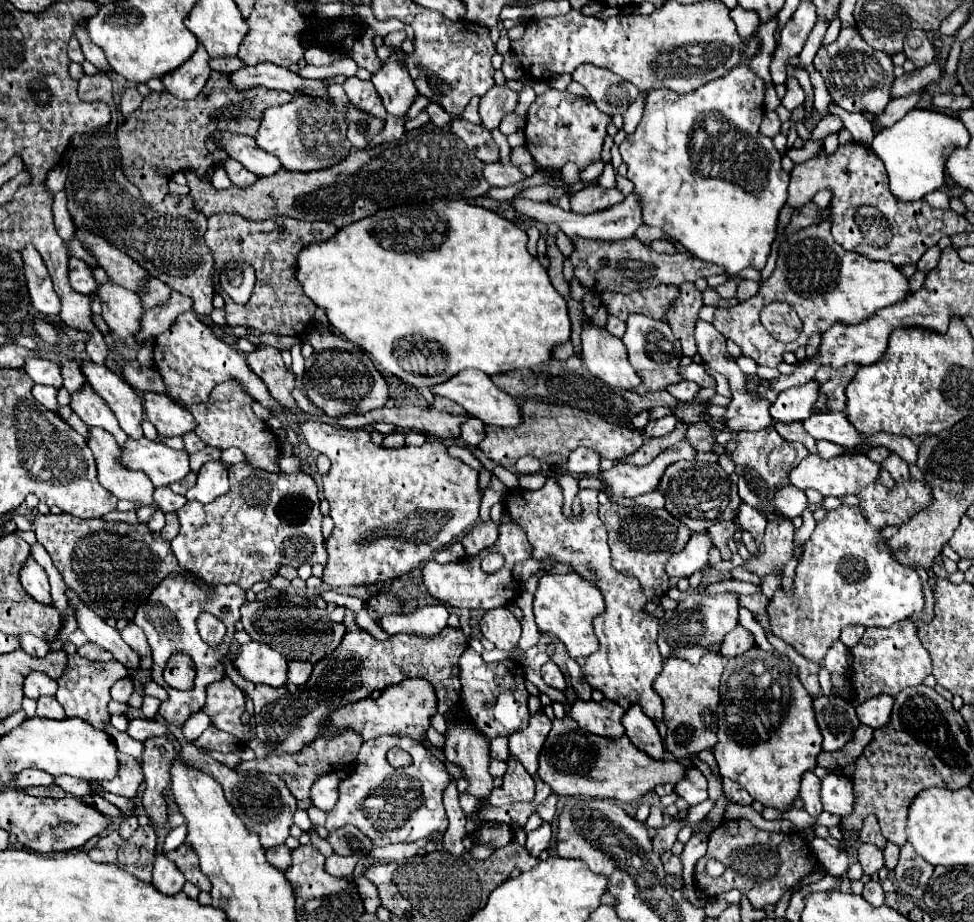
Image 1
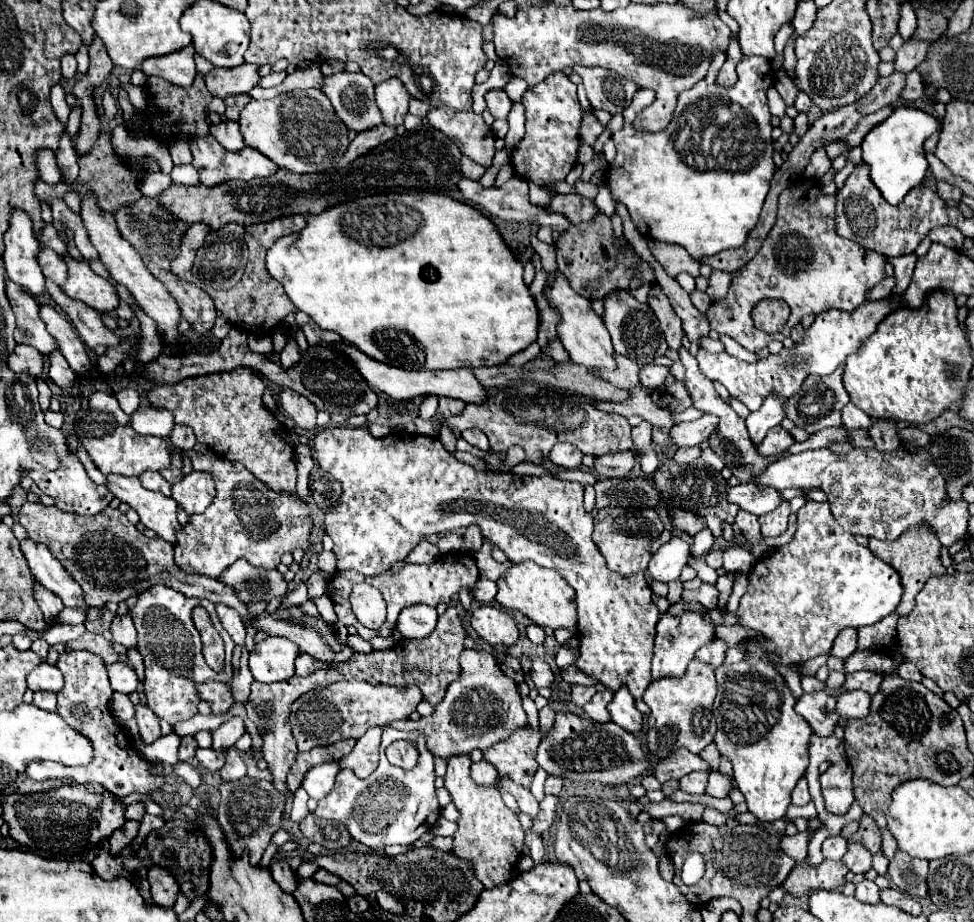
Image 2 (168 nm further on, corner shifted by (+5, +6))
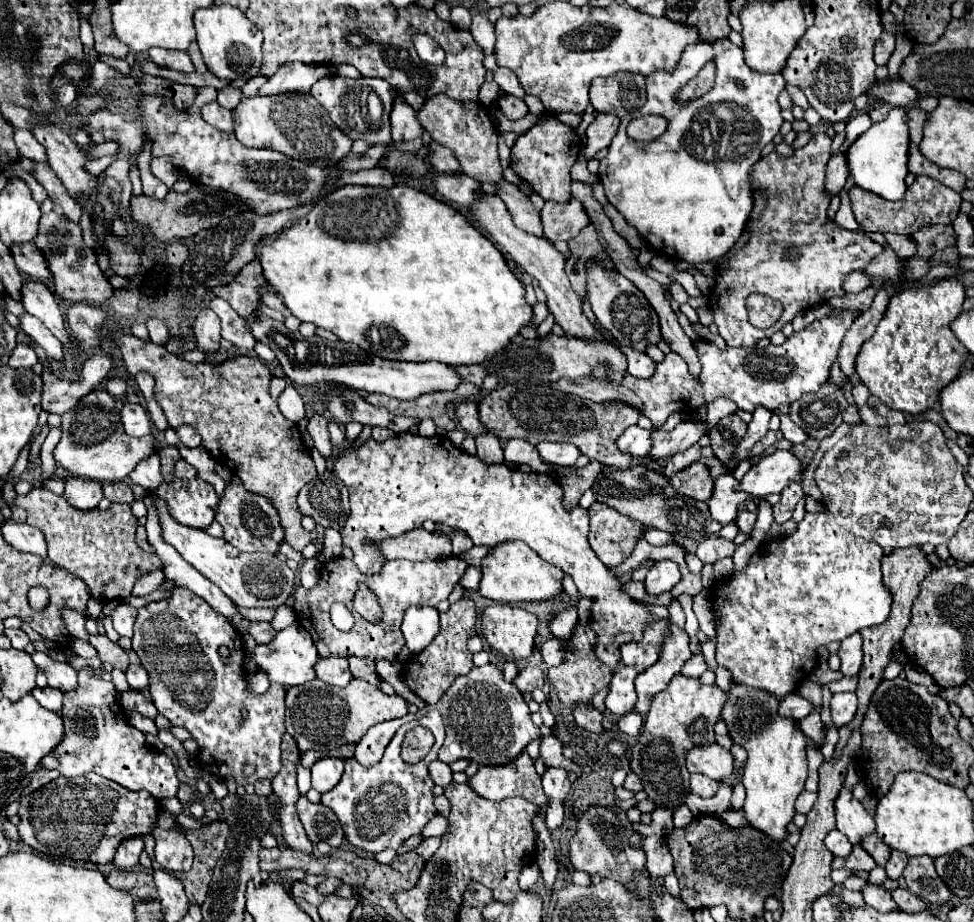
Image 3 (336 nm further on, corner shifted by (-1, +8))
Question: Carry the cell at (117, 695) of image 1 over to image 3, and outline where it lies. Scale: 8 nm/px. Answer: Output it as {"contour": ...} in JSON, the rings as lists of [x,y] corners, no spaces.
{"contour":[[[133,663],[127,671],[125,671],[125,675],[127,675],[127,683],[133,687],[133,689],[145,689],[147,685],[149,685],[149,675],[147,675],[147,671],[141,667],[141,665],[137,665],[137,663]]]}

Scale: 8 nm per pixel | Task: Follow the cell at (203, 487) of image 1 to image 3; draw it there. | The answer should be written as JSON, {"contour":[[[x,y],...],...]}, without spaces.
{"contour":[[[201,477],[191,481],[175,479],[171,483],[161,483],[153,493],[167,503],[169,515],[181,525],[207,529],[215,521],[219,497],[213,485]]]}

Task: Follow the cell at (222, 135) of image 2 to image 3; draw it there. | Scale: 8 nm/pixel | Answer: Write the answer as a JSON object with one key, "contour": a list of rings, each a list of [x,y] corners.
{"contour":[[[211,101],[207,105],[201,107],[201,117],[205,123],[209,123],[211,127],[219,129],[219,131],[225,131],[225,133],[231,133],[233,131],[233,117],[231,117],[231,111],[221,107],[217,101]]]}

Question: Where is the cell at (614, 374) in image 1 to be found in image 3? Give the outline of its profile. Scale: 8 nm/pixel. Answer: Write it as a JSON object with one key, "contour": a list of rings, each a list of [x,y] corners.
{"contour":[[[481,191],[481,197],[477,197],[477,201],[471,205],[471,211],[473,211],[473,217],[479,221],[479,227],[487,233],[487,237],[493,243],[497,243],[499,247],[503,247],[503,251],[507,251],[513,257],[513,261],[525,273],[529,273],[533,279],[537,279],[537,285],[547,295],[549,311],[555,315],[555,321],[565,329],[567,335],[581,337],[581,339],[587,339],[587,341],[601,339],[597,327],[591,325],[589,319],[583,315],[583,311],[581,311],[583,299],[571,289],[571,283],[569,283],[569,279],[565,275],[565,269],[563,269],[565,267],[565,257],[553,247],[553,243],[549,243],[543,237],[537,239],[535,235],[529,235],[529,233],[521,231],[513,223],[511,215],[509,215],[509,211],[507,211],[507,207],[505,207],[505,203],[501,201],[499,195],[489,195],[489,193]]]}

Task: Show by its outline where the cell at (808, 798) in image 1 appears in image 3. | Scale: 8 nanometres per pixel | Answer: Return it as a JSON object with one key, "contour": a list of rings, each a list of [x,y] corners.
{"contour":[[[803,791],[799,797],[797,797],[797,803],[795,803],[795,809],[797,813],[803,813],[807,815],[811,809],[813,809],[813,803],[817,799],[817,793],[809,793],[809,791]]]}

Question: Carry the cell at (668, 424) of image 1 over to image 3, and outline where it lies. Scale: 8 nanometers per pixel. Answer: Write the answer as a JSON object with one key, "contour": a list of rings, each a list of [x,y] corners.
{"contour":[[[637,425],[627,427],[617,439],[617,447],[619,451],[629,453],[633,457],[645,457],[649,455],[649,447],[651,447],[651,431],[645,431]]]}

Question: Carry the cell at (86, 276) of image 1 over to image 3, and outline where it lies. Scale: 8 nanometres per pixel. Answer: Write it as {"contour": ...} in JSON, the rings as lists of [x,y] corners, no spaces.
{"contour":[[[13,243],[11,245],[11,255],[15,259],[15,265],[21,273],[25,273],[27,277],[35,279],[35,281],[43,281],[49,283],[49,267],[45,267],[45,261],[41,259],[41,251],[37,251],[37,247],[33,247],[33,243]]]}

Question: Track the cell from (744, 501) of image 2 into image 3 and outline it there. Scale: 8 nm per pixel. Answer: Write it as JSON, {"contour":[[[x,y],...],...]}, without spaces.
{"contour":[[[719,475],[715,479],[711,497],[705,501],[711,517],[721,525],[735,521],[735,509],[739,507],[739,503],[745,499],[751,499],[751,495],[741,495],[741,491],[733,491],[735,485],[737,485],[737,479],[733,475]]]}

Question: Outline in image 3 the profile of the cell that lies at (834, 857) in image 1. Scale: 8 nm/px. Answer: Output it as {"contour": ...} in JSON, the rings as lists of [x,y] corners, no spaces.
{"contour":[[[837,829],[831,831],[831,833],[825,837],[825,845],[827,845],[827,849],[829,849],[835,857],[847,857],[847,855],[851,853],[851,849],[853,849],[853,845],[851,845],[851,843],[845,839],[845,835],[839,833]]]}

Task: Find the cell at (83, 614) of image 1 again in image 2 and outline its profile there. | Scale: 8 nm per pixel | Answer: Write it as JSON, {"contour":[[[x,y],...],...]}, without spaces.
{"contour":[[[27,539],[27,541],[21,541],[21,551],[27,557],[27,563],[29,563],[29,569],[31,569],[33,577],[45,589],[53,591],[63,601],[65,607],[83,609],[83,611],[89,609],[87,603],[85,603],[85,597],[83,597],[83,589],[77,585],[75,579],[69,577],[69,573],[51,555],[51,551],[47,547]]]}

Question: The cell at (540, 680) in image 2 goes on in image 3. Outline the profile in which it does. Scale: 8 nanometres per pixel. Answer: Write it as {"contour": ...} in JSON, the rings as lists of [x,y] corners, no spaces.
{"contour":[[[527,665],[527,667],[523,667],[519,673],[517,673],[517,677],[513,679],[513,685],[519,689],[519,693],[533,693],[535,689],[539,689],[539,687],[543,687],[543,683],[545,683],[545,673],[543,673],[543,669],[539,669],[539,667],[531,667],[531,665]]]}

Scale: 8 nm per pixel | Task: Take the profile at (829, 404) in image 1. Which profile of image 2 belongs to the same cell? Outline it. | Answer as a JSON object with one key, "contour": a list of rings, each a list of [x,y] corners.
{"contour":[[[839,367],[835,373],[831,373],[827,377],[815,377],[815,375],[807,377],[807,381],[803,381],[799,393],[795,397],[787,399],[787,417],[793,419],[797,427],[803,427],[811,435],[825,427],[839,427],[841,425],[841,407],[845,403],[849,403],[849,395],[843,387],[841,375],[843,375],[843,367]]]}

